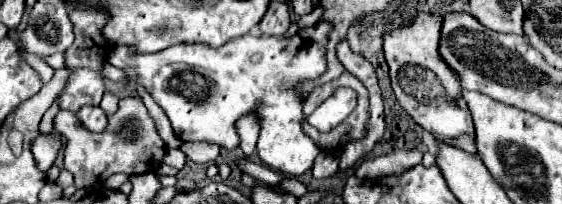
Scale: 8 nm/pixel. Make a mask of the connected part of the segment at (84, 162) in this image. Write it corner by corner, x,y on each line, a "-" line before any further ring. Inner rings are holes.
139,96
119,100
119,110
107,118
105,132
87,132
73,112
61,110
55,116
55,128
65,138
65,168
75,176
75,188
89,188
105,182
111,174
145,174
149,164
161,164
165,156
165,142
161,140
153,118
149,116

